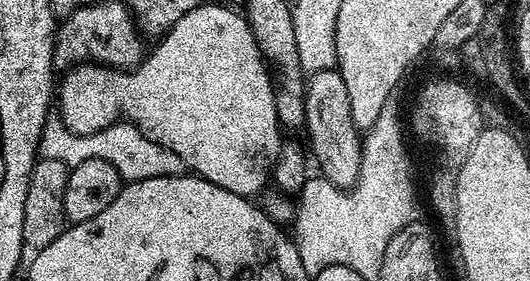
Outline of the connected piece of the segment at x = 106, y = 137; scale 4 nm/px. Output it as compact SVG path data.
M49 118L42 130L40 156L45 160L55 159L69 166L90 158L102 158L118 170L124 182L159 176L183 176L186 172L182 158L178 158L178 154L158 146L158 142L150 142L150 138L146 138L146 134L142 134L142 130L138 130L131 122L117 122L94 134L74 134L65 126L63 120Z

